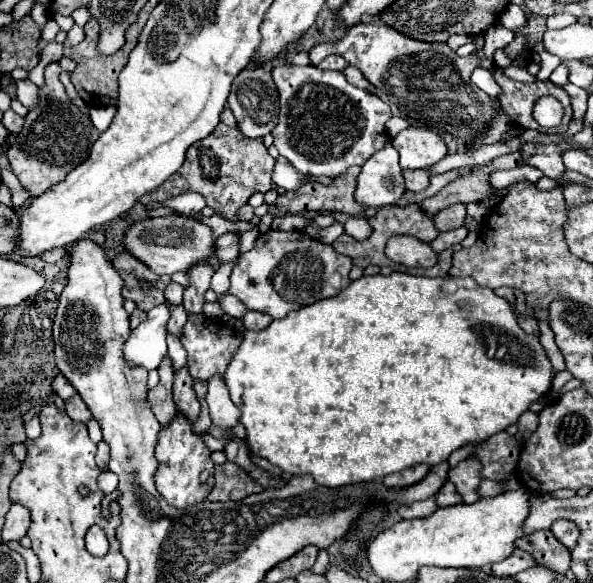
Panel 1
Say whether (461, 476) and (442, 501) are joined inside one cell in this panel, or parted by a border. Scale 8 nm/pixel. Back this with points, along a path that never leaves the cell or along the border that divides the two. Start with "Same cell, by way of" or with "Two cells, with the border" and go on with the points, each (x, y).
Two cells, with the border (448, 480), (452, 481), (455, 484), (455, 487), (457, 488), (459, 495), (461, 495), (462, 497), (462, 502)

